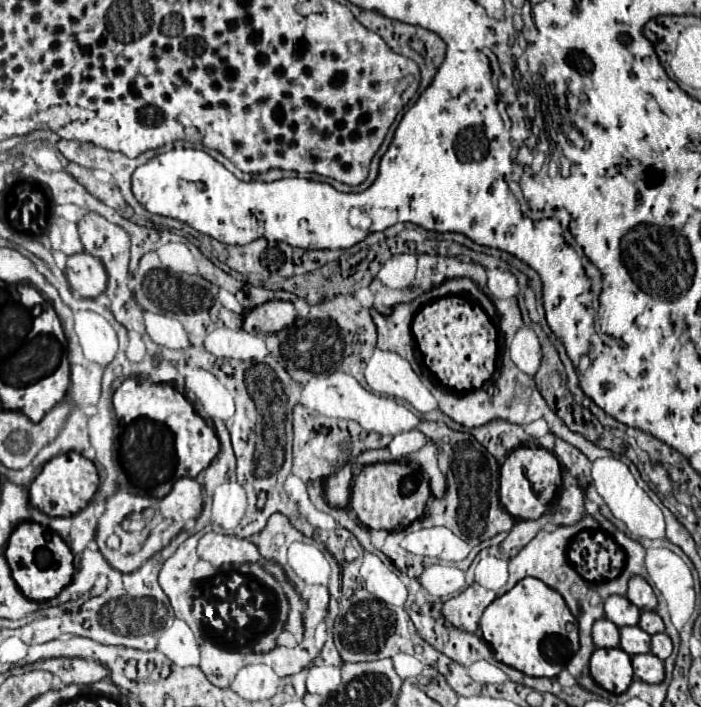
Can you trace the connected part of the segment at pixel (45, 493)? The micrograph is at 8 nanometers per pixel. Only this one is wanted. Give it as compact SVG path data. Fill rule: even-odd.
M68 452L48 460L30 486L30 502L48 516L72 516L80 512L96 494L100 484L98 470L92 460L78 452Z

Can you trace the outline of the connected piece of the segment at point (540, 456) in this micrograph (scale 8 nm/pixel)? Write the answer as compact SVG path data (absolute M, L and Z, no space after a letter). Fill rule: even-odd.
M520 446L510 452L500 470L500 502L516 520L540 518L562 490L562 470L558 458L540 446Z

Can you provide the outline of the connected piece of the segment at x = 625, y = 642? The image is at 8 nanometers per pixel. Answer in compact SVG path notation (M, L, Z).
M624 626L620 628L620 648L630 656L650 652L650 634L640 626Z

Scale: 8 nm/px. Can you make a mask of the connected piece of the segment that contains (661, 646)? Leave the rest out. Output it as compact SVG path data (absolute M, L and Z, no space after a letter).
M660 632L652 636L652 654L656 654L660 660L666 660L672 654L672 640L668 634Z

